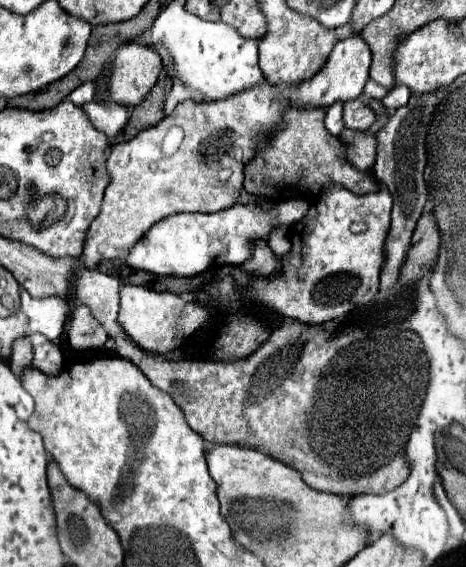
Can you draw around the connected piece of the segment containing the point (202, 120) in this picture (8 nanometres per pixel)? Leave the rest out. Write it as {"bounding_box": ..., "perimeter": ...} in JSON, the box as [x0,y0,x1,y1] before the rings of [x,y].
{"bounding_box":[83,36,371,268],"perimeter":[[[351,36],[341,40],[333,52],[329,54],[327,64],[321,72],[317,72],[311,80],[303,80],[301,84],[277,84],[271,86],[263,82],[255,88],[237,92],[235,96],[227,96],[223,100],[213,102],[181,102],[173,114],[165,116],[159,124],[139,132],[133,140],[119,142],[111,146],[111,154],[107,160],[109,168],[109,184],[105,188],[105,198],[101,206],[101,214],[87,230],[83,262],[87,268],[97,268],[107,260],[123,260],[127,252],[145,236],[145,232],[159,220],[179,212],[219,212],[223,208],[235,206],[239,202],[243,190],[245,166],[255,158],[259,144],[277,128],[283,126],[283,112],[287,108],[327,108],[337,100],[355,100],[369,78],[371,50],[363,44],[361,36]]]}

